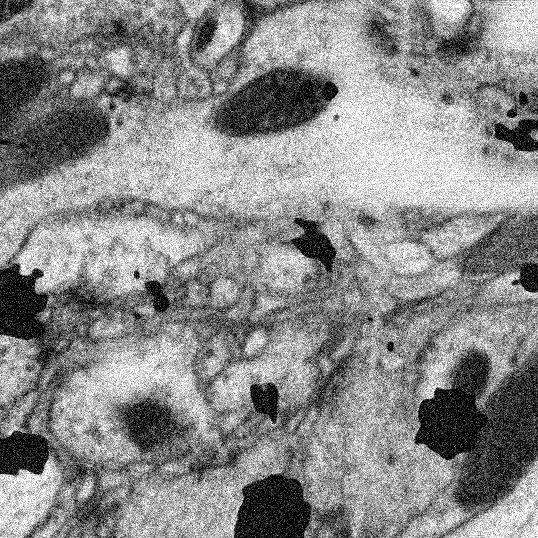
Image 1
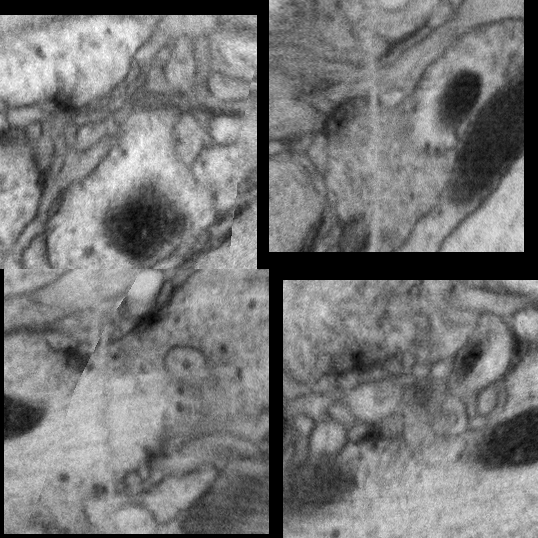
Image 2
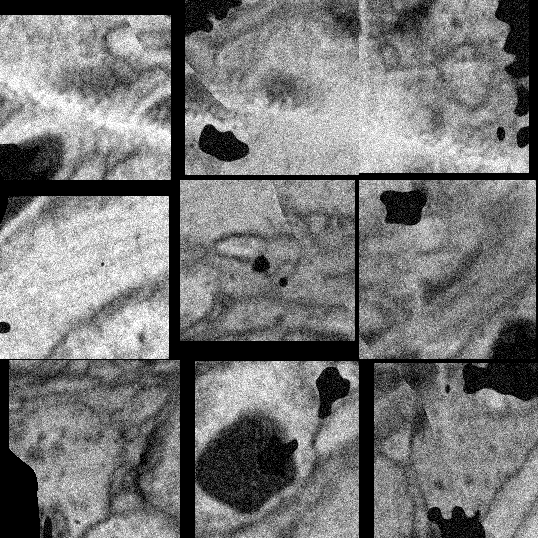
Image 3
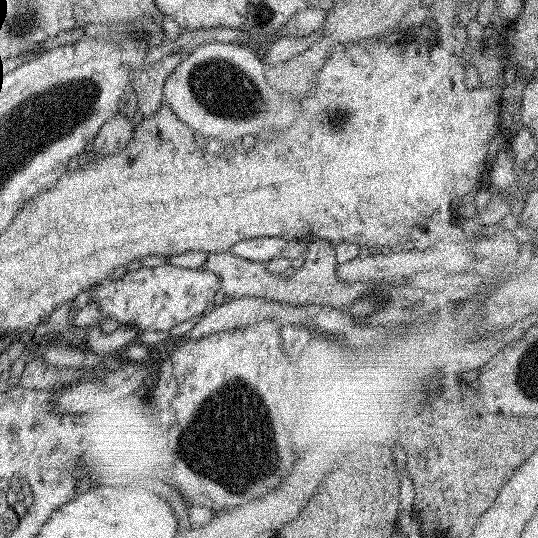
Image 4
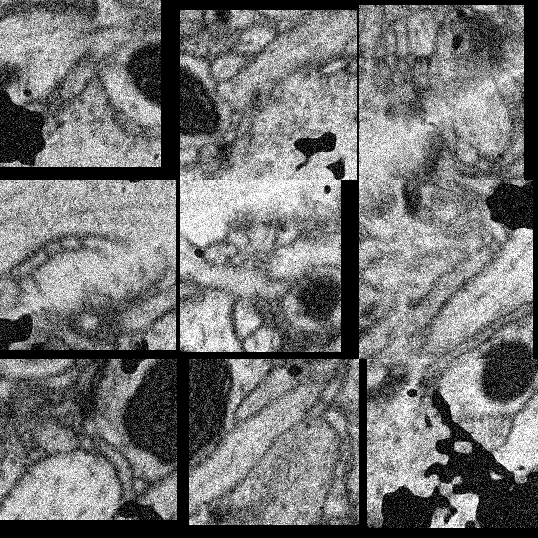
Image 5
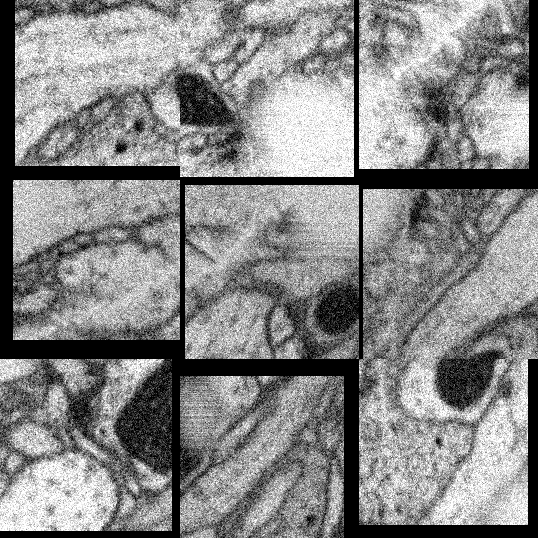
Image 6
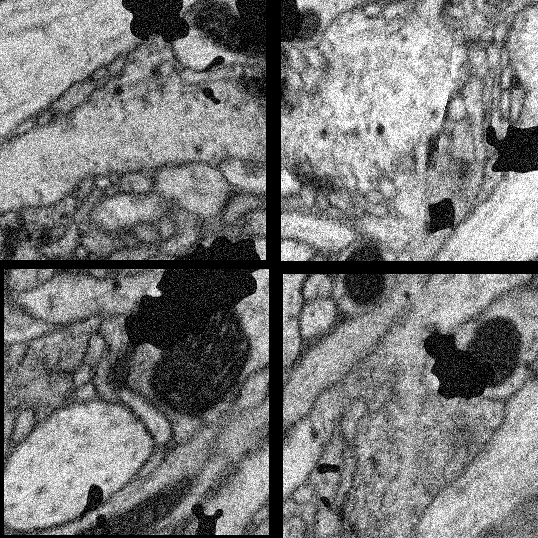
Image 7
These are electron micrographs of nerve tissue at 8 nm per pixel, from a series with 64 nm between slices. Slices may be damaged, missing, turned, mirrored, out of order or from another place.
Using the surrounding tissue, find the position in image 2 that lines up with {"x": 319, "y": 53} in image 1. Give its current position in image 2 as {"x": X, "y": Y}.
{"x": 24, "y": 381}

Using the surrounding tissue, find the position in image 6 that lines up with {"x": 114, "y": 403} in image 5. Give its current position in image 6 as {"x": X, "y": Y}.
{"x": 102, "y": 410}

